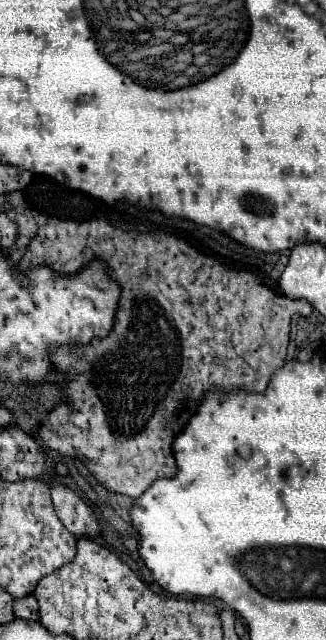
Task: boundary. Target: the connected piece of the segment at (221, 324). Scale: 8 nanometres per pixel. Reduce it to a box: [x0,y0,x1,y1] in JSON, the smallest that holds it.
[17,219,309,497]

